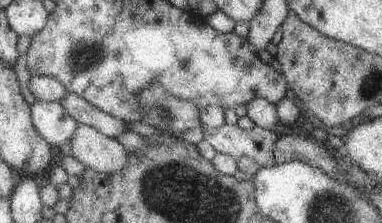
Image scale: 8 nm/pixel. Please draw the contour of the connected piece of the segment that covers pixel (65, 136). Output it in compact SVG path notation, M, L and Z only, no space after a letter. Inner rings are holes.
M36 100L32 106L32 120L38 132L52 145L66 149L74 138L79 122L60 102Z

